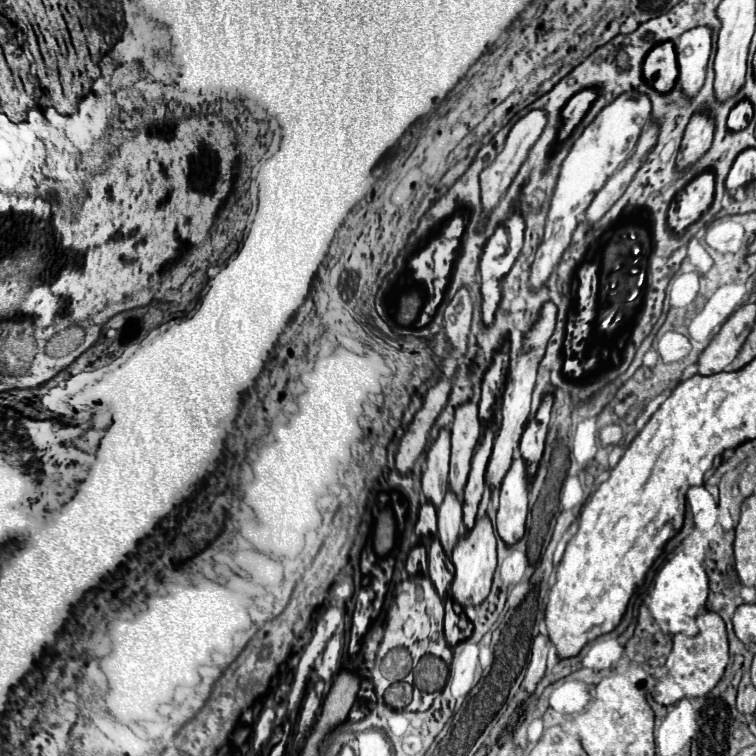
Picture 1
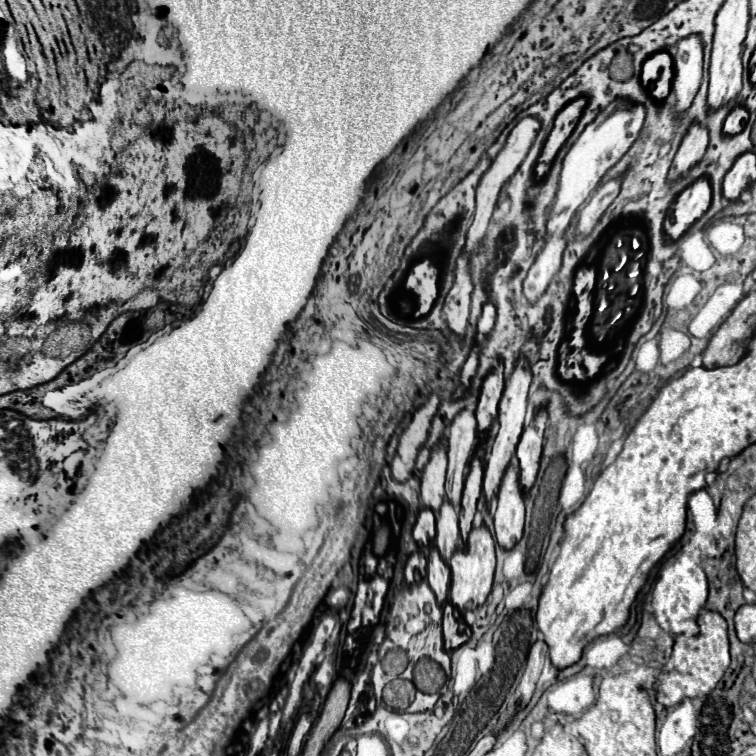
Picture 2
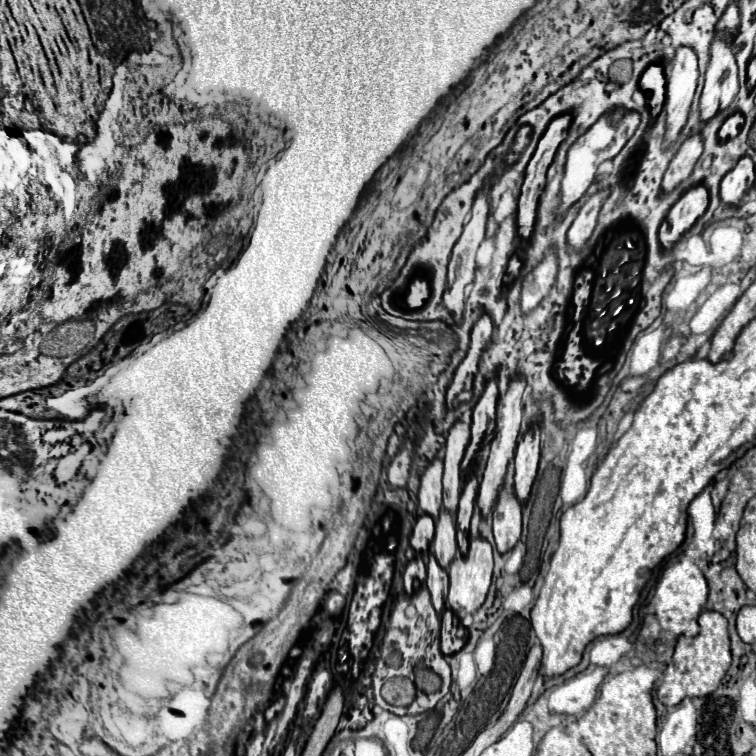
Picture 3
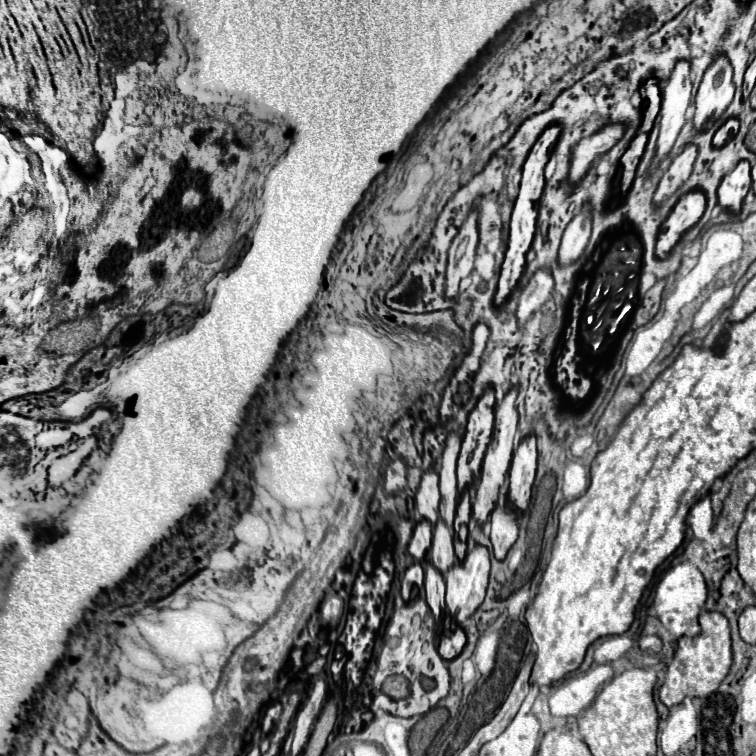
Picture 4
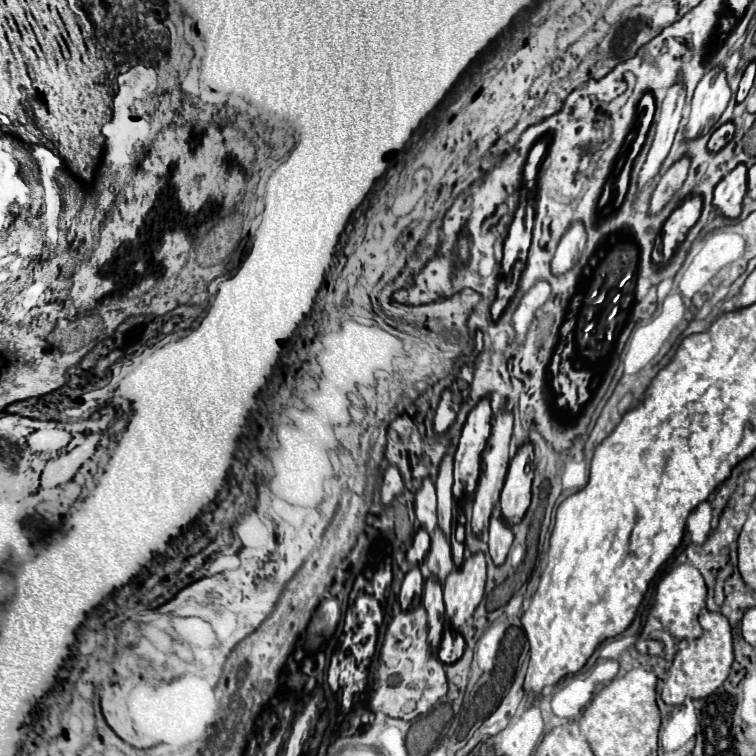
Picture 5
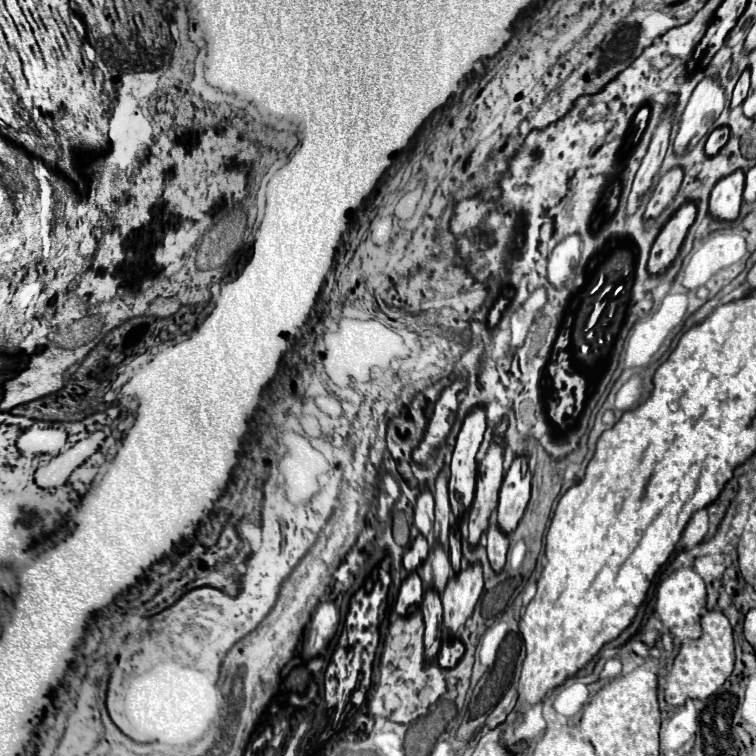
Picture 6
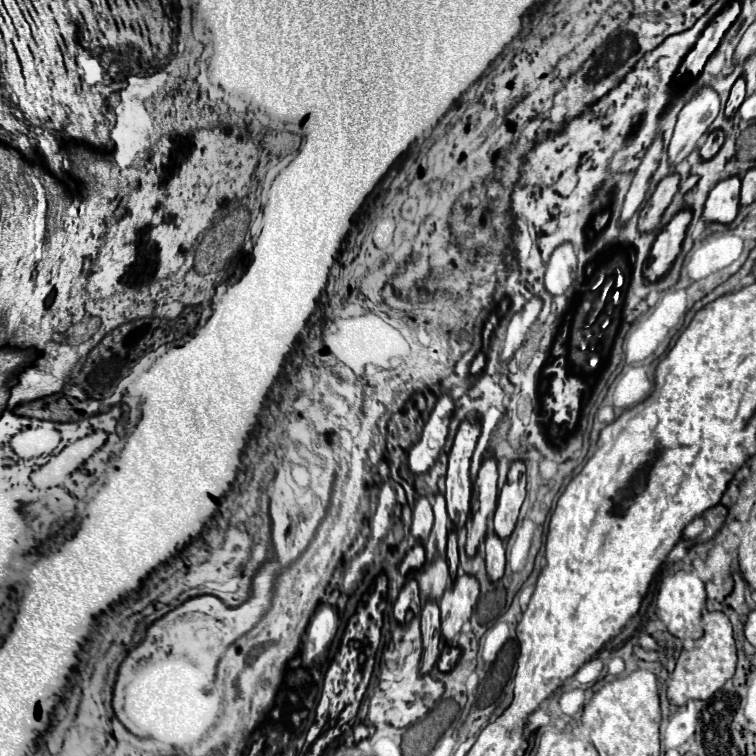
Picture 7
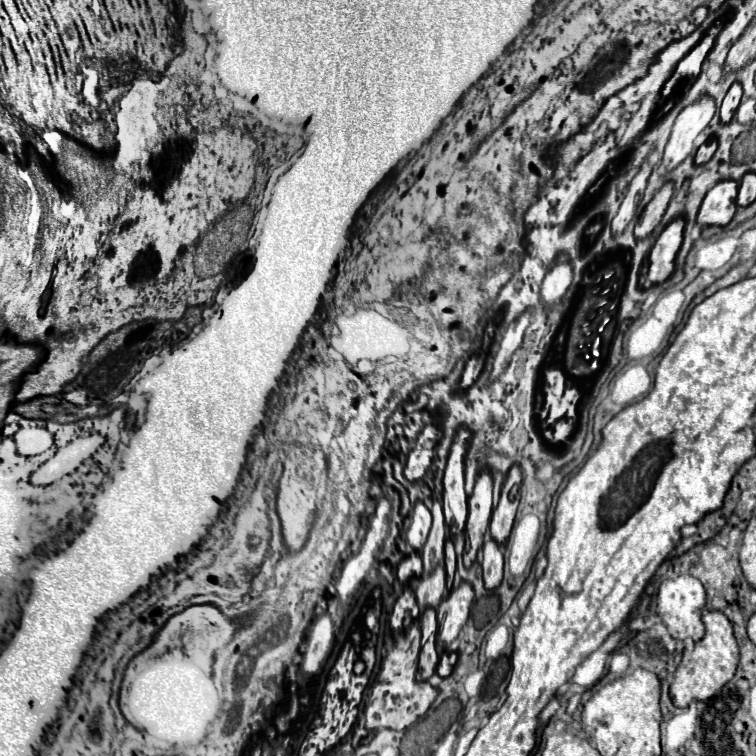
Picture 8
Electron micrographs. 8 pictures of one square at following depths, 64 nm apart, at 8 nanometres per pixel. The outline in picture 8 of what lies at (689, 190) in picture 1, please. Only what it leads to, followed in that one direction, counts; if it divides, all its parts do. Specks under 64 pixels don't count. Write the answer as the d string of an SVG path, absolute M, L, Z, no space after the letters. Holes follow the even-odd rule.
M678 218L670 222L664 232L658 236L654 248L650 250L646 258L646 276L640 278L642 288L650 288L654 284L664 282L674 272L674 258L682 244L682 232L684 232L684 220Z

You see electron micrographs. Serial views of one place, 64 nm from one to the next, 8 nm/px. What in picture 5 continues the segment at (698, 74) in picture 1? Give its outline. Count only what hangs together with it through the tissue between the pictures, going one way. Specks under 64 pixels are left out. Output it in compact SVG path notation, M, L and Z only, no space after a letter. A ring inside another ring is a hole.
M674 84L668 88L668 94L660 106L658 124L656 124L656 136L652 142L652 148L648 152L648 158L640 170L640 186L648 184L660 170L664 158L670 152L670 146L674 142L674 134L678 130L678 124L682 120L682 108L684 108L686 90L682 84Z

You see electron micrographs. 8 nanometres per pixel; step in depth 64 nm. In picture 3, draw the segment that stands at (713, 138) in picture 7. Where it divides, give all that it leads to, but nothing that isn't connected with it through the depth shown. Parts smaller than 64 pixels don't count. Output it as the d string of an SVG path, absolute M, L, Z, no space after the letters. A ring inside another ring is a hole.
M736 112L736 114L728 116L728 118L724 120L722 128L718 130L718 140L720 140L720 142L724 142L724 140L734 138L734 136L740 132L742 124L744 124L744 116L742 116L742 114L738 114L738 112Z

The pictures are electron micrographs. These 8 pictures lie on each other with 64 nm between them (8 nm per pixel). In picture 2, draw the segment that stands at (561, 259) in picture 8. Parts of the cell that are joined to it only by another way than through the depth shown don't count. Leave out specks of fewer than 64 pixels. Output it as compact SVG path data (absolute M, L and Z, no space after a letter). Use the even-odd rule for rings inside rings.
M620 178L608 180L604 182L590 198L588 204L584 204L584 208L580 208L578 214L578 224L576 224L576 236L588 236L594 226L598 224L598 220L602 218L602 214L606 212L606 208L612 204L612 200L618 196L620 192Z

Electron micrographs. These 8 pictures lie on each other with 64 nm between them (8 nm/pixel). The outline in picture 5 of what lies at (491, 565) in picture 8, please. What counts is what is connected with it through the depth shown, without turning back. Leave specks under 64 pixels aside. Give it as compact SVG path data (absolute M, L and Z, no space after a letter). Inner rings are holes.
M496 512L490 520L490 540L488 540L488 546L490 546L490 556L492 556L492 562L496 566L502 566L504 560L506 560L506 554L508 554L508 548L514 540L514 534L510 530L510 526L502 520L502 516Z

